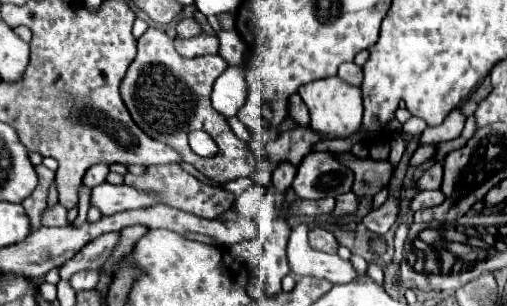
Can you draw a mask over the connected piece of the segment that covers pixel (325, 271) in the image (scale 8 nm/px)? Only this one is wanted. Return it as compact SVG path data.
M298 225L292 231L286 255L294 277L312 275L328 279L330 283L350 283L356 277L356 271L350 261L342 261L338 255L328 255L310 247L306 225Z

